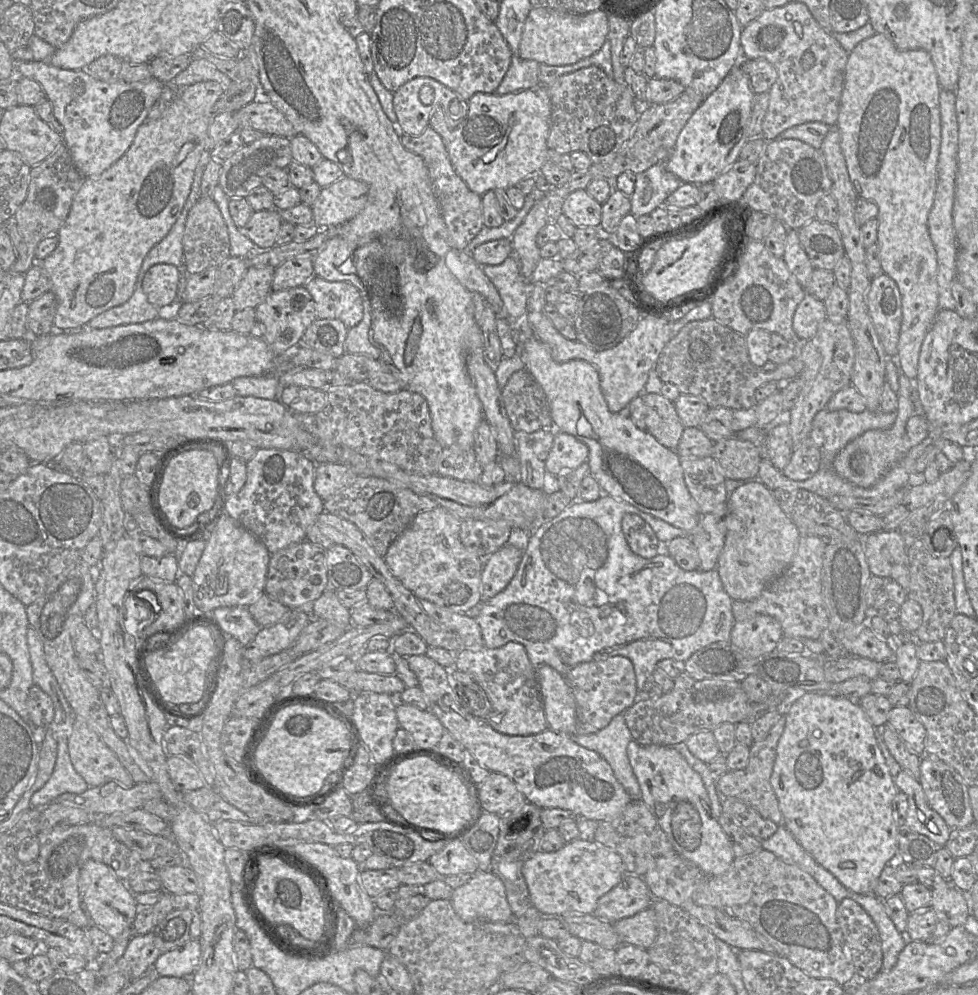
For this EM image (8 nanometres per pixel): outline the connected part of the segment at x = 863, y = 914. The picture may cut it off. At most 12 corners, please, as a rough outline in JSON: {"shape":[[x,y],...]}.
{"shape":[[851,898],[838,903],[843,951],[859,978],[882,972],[880,934]]}

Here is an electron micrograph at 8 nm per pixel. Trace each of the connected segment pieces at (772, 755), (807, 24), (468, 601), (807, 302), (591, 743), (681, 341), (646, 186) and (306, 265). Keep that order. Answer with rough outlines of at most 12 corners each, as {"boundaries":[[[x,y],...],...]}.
{"boundaries":[[[781,715],[749,747],[745,769],[716,778],[720,800],[736,798],[784,823],[770,777],[783,733]],[[802,2],[743,27],[777,70],[761,137],[835,126],[848,53]],[[422,511],[383,559],[418,599],[467,614],[484,560],[461,520]],[[806,293],[792,327],[800,340],[816,334],[824,302]],[[623,713],[596,733],[573,736],[600,754],[632,800],[641,789],[627,755]],[[689,322],[654,370],[710,408],[756,407],[763,384],[800,376],[793,357],[751,362],[745,335]],[[664,163],[636,174],[630,214],[650,215],[682,181]],[[313,255],[276,267],[272,291],[304,286],[314,276]]]}

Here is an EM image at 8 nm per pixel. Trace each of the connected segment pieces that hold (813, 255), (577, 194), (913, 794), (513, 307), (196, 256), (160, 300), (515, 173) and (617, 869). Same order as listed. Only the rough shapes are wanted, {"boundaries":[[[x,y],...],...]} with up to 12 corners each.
{"boundaries":[[[814,218],[797,233],[814,268],[845,255],[833,224]],[[585,189],[564,198],[577,228],[599,228],[602,204]],[[902,769],[894,783],[908,799],[904,825],[945,846],[951,828],[919,781]],[[516,255],[481,265],[505,314],[526,317],[530,285]],[[212,197],[199,199],[183,234],[189,274],[230,255],[227,225]],[[149,268],[141,287],[156,307],[176,300],[179,269]],[[548,87],[477,93],[429,126],[482,196],[540,174]],[[580,838],[523,864],[544,916],[593,914],[627,873]]]}

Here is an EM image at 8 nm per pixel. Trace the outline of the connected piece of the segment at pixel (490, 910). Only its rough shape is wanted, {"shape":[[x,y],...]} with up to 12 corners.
{"shape":[[490,871],[453,890],[465,922],[513,922],[505,886]]}

